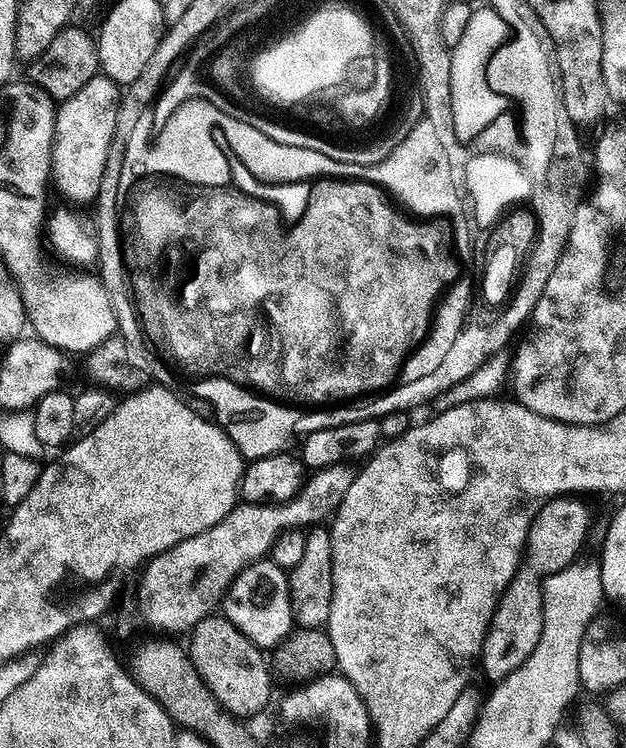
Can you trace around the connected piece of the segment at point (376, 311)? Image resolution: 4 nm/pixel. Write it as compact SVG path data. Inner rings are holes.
M320 184L320 188L312 192L312 204L308 204L308 216L300 220L300 228L296 228L296 232L288 232L288 236L283 238L278 234L278 221L276 216L272 216L272 208L264 208L264 204L252 204L252 200L244 200L243 197L224 195L212 197L212 200L201 205L204 211L196 211L194 216L190 210L180 209L165 192L148 188L140 191L136 217L131 215L131 224L128 225L128 243L122 246L140 326L144 329L149 345L173 369L181 368L189 372L192 378L224 376L235 384L243 384L245 388L275 401L305 400L308 406L332 406L337 402L353 401L391 388L397 383L416 345L427 336L440 297L461 275L452 257L454 235L450 219L413 218L407 211L397 207L384 189L368 188L368 184ZM372 256L396 256L396 268L372 268Z

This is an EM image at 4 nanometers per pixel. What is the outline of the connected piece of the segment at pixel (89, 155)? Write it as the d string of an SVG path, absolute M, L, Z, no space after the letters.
M97 74L86 82L86 86L82 86L82 90L78 90L78 94L57 107L52 143L52 176L54 184L68 199L65 201L77 205L87 200L88 203L95 201L102 182L102 170L106 170L106 154L110 154L110 142L114 138L121 95L121 85L114 83L109 76Z

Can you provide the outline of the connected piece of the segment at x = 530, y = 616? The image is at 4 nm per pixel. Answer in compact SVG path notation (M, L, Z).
M572 494L555 496L545 502L532 519L521 566L494 610L494 618L478 657L478 668L484 671L489 682L506 678L506 674L518 670L518 666L534 654L534 646L538 646L538 638L542 638L544 577L562 570L577 559L581 555L580 547L588 536L588 508L580 500L583 499Z

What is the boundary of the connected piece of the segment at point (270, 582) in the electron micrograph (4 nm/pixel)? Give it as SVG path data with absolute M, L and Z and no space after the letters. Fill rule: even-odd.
M271 558L246 565L224 593L222 615L234 622L234 626L238 626L238 630L242 630L242 634L246 634L246 638L250 638L250 642L254 642L260 649L275 649L294 628L288 572L276 565Z

